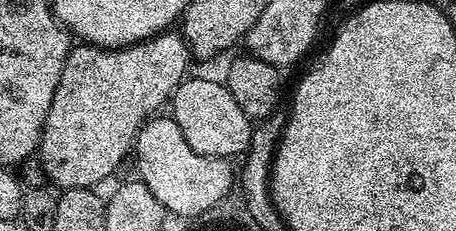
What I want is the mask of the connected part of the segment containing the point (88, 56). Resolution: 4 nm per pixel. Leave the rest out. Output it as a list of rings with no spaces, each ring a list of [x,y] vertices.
[[[167,29],[160,35],[153,35],[143,43],[131,47],[96,47],[93,45],[71,46],[70,55],[62,64],[60,85],[48,117],[42,126],[42,137],[38,141],[37,158],[42,158],[42,167],[55,188],[68,187],[97,188],[133,152],[134,140],[142,124],[155,114],[162,102],[169,100],[178,84],[187,78],[186,66],[192,63],[190,48],[177,30]]]

